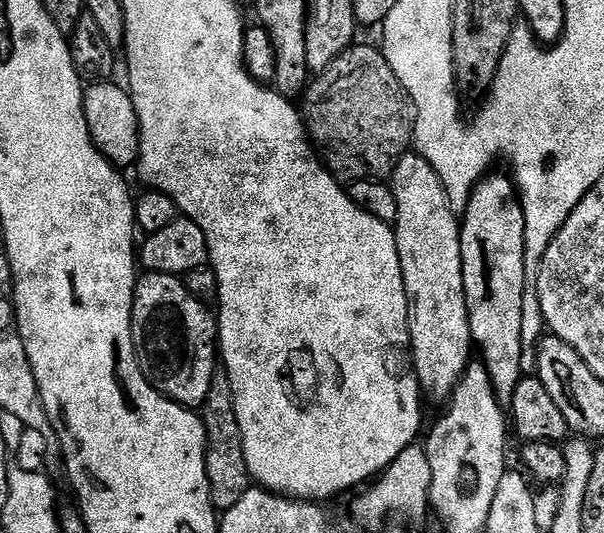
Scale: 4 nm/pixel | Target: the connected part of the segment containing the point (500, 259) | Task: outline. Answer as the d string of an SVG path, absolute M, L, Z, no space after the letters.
M487 174L474 186L460 219L460 253L464 293L470 314L470 338L482 350L481 362L492 377L498 402L509 404L516 385L524 377L522 314L526 282L524 209L517 186L509 174Z

